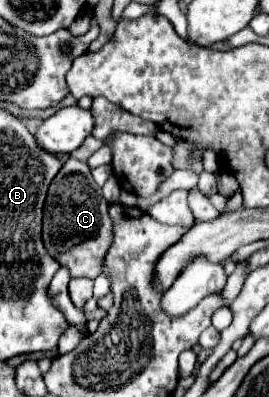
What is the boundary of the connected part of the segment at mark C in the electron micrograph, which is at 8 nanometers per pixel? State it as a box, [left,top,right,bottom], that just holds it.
[42,157,112,279]

